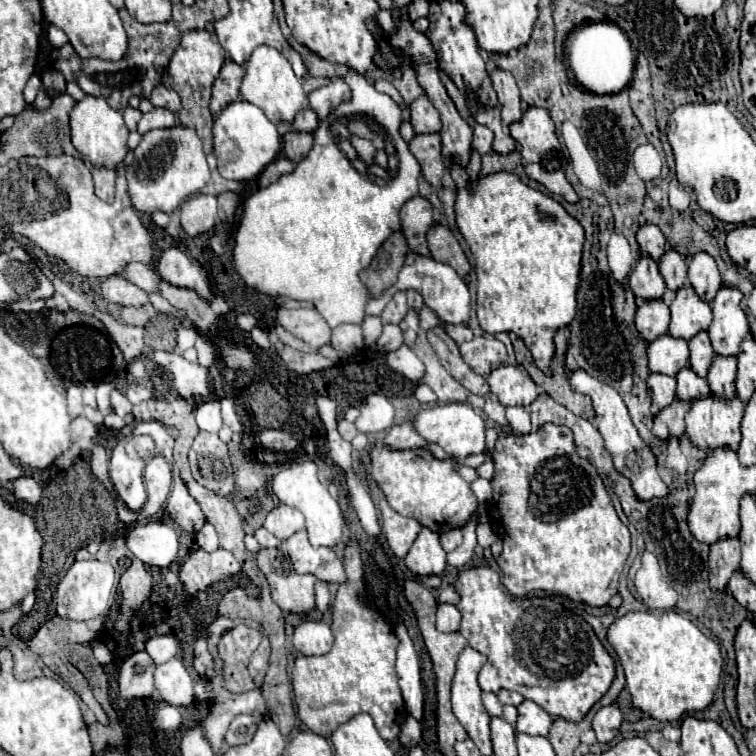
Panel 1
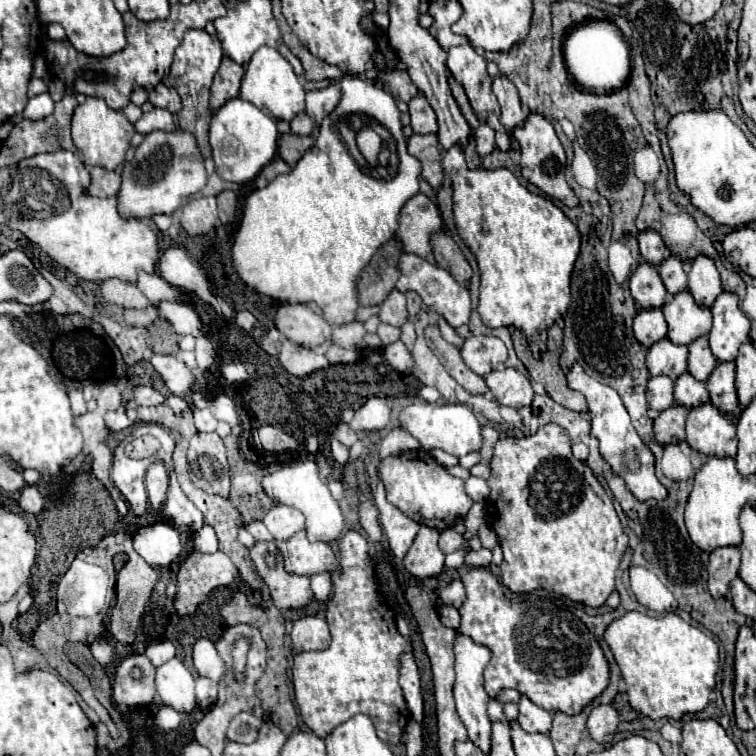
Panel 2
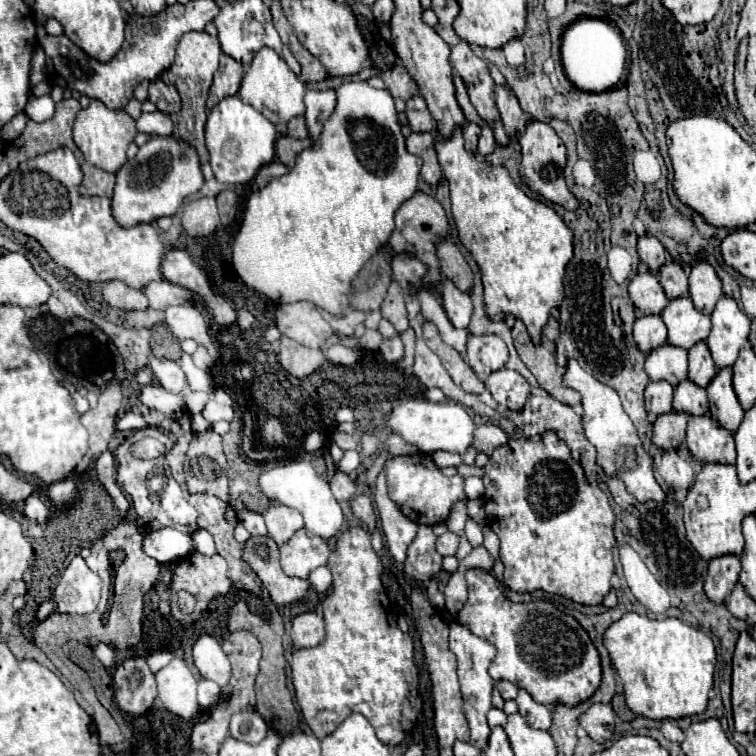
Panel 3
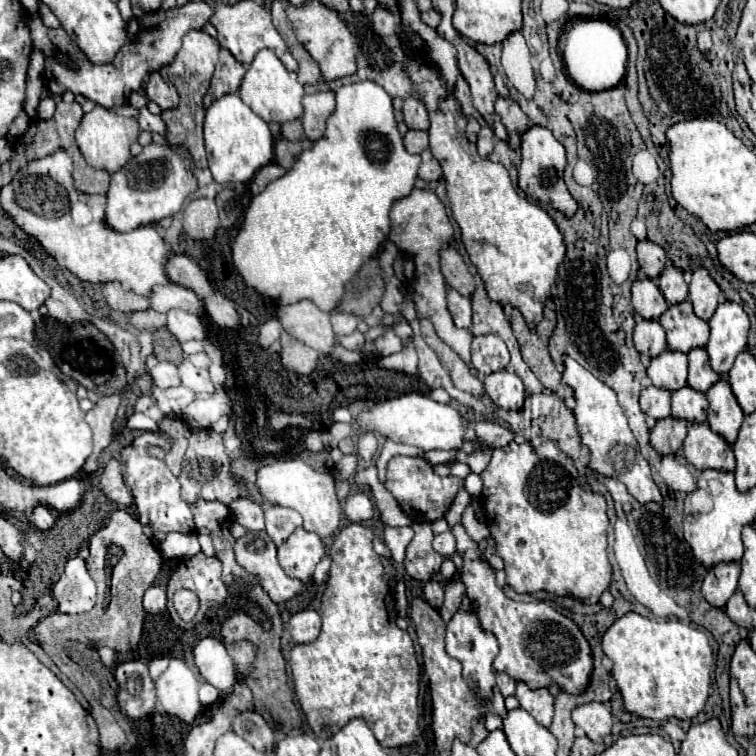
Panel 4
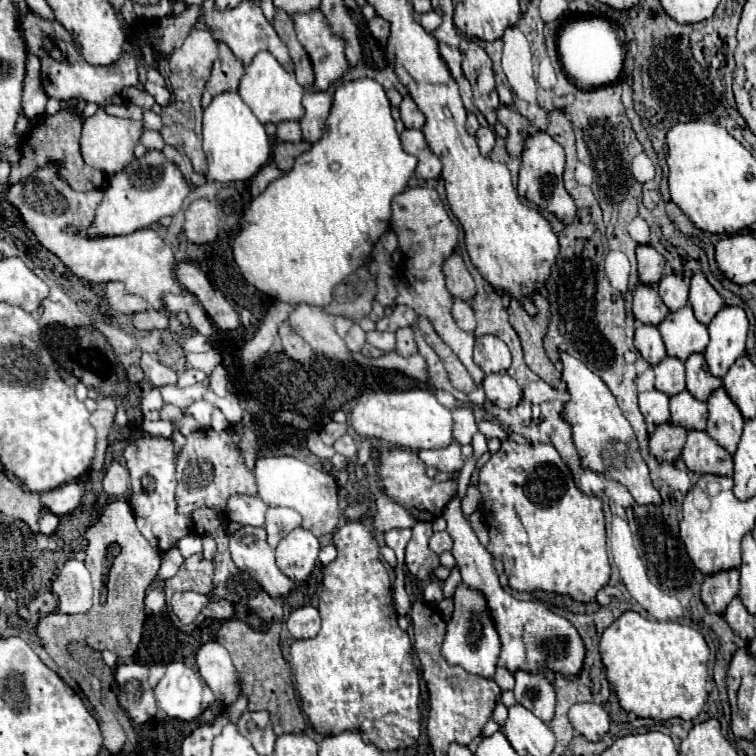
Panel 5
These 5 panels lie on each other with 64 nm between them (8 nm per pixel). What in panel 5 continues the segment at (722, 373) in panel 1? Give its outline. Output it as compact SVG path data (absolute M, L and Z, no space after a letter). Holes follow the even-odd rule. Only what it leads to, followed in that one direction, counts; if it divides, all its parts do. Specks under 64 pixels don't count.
M724 388L716 390L708 398L708 436L714 438L724 450L730 454L736 452L736 446L740 442L744 418L736 404L728 398Z

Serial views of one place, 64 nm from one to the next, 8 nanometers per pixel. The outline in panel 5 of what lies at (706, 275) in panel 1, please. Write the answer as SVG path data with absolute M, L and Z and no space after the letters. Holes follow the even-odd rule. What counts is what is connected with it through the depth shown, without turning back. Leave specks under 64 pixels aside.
M694 274L690 284L690 298L688 304L694 310L694 316L702 324L710 324L712 318L724 308L724 300L720 294L708 284L704 274Z

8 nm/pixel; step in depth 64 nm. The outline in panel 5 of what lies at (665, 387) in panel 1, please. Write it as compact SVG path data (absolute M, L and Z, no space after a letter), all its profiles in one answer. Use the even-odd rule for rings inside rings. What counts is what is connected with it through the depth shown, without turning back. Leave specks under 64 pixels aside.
M650 390L650 392L642 392L638 396L638 400L640 400L640 412L648 426L658 426L658 424L664 424L670 420L666 394L662 394L658 390Z

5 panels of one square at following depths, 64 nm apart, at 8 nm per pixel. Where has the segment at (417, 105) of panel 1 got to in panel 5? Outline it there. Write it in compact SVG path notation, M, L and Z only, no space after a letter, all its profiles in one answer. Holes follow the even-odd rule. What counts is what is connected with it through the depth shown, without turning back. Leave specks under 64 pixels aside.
M406 94L400 104L400 118L406 128L422 128L424 126L424 114L418 110L416 102Z

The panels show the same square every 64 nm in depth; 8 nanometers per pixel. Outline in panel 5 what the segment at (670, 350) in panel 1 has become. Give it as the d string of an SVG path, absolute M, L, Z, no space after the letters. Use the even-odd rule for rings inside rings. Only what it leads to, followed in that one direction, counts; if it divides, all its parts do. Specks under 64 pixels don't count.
M666 356L658 366L654 366L656 374L656 390L674 396L680 394L686 388L686 376L684 376L684 362L678 358Z

